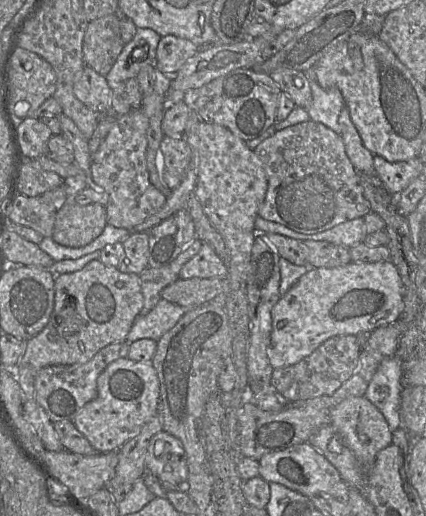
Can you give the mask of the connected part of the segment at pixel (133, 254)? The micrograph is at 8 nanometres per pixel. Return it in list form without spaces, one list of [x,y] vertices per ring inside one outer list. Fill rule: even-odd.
[[[131,233],[122,243],[124,257],[117,267],[123,273],[139,275],[149,267],[149,234]]]

